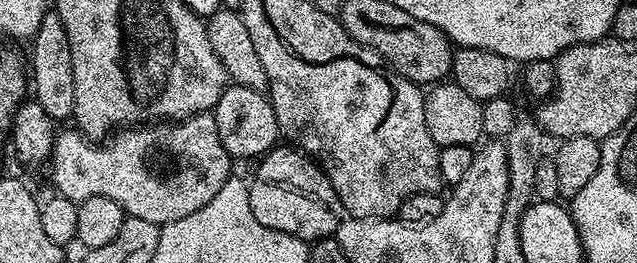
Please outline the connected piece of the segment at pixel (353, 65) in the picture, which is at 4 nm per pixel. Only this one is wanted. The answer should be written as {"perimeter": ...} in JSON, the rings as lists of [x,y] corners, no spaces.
{"perimeter":[[[332,25],[332,39],[334,49],[338,46],[340,55],[332,57],[332,65],[323,65],[319,61],[316,65],[312,65],[312,59],[306,59],[302,55],[261,55],[260,65],[264,65],[264,73],[268,80],[268,98],[270,104],[274,107],[276,113],[276,121],[278,122],[278,130],[283,136],[286,135],[291,144],[295,148],[301,149],[311,159],[315,160],[322,172],[326,174],[330,184],[336,189],[336,193],[342,202],[342,210],[351,219],[389,219],[397,216],[400,205],[408,197],[412,197],[421,191],[437,192],[443,186],[442,174],[440,173],[440,161],[438,160],[438,152],[440,150],[437,143],[432,141],[432,133],[428,133],[428,125],[424,125],[424,105],[426,104],[426,96],[423,88],[417,83],[413,83],[411,79],[405,79],[403,75],[394,73],[385,75],[378,67],[373,67],[370,63],[361,63],[358,59],[349,59],[350,55],[363,54],[364,48],[356,39],[350,38],[342,25]]]}

